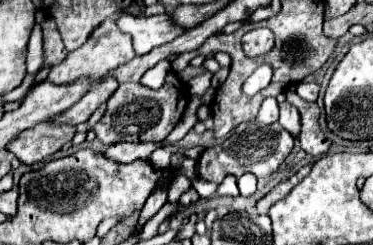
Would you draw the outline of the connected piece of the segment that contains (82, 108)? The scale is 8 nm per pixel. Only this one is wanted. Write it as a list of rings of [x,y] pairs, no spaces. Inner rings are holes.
[[[106,18],[106,20],[90,34],[90,38],[86,40],[84,46],[80,46],[78,50],[70,52],[60,64],[56,64],[56,66],[50,68],[50,72],[48,72],[48,82],[56,84],[56,86],[66,86],[66,84],[78,82],[78,78],[90,78],[90,80],[92,80],[92,88],[90,88],[76,104],[72,104],[68,110],[64,110],[64,112],[52,116],[50,120],[52,120],[54,124],[68,124],[68,126],[78,126],[78,124],[86,122],[86,120],[92,116],[92,112],[94,112],[100,104],[104,104],[104,102],[112,96],[112,92],[118,88],[118,80],[114,80],[114,76],[108,76],[108,74],[110,74],[112,70],[116,70],[118,66],[130,62],[134,56],[136,56],[136,52],[134,52],[134,48],[132,48],[130,36],[122,34],[122,32],[116,28],[116,24],[114,24],[112,18]]]

